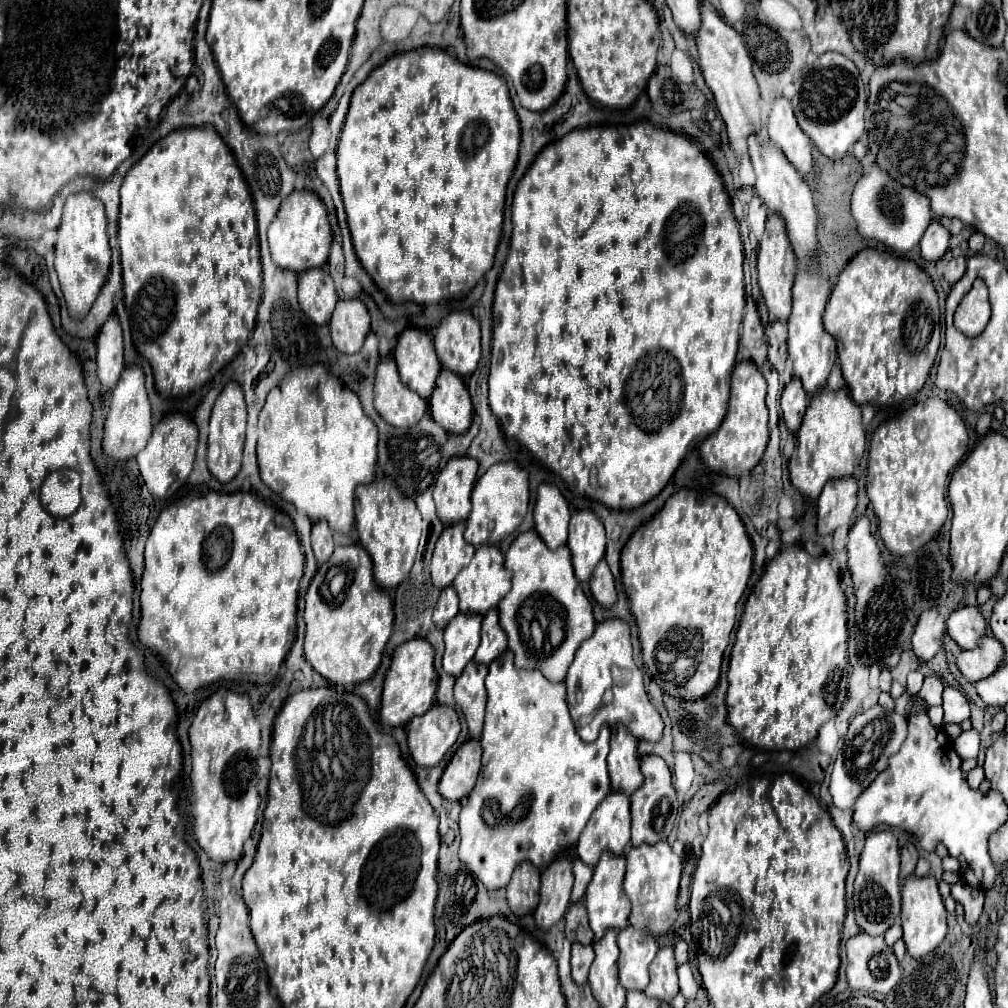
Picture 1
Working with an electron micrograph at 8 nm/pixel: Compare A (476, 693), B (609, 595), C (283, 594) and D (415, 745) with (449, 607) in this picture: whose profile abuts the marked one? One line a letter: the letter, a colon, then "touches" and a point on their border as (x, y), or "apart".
A: apart
B: apart
C: apart
D: apart

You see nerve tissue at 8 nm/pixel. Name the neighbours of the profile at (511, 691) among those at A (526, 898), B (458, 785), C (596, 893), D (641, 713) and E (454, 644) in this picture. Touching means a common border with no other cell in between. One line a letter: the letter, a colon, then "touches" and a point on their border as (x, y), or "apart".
A: touches (517, 865)
B: touches (479, 771)
C: apart
D: touches (574, 722)
E: apart

